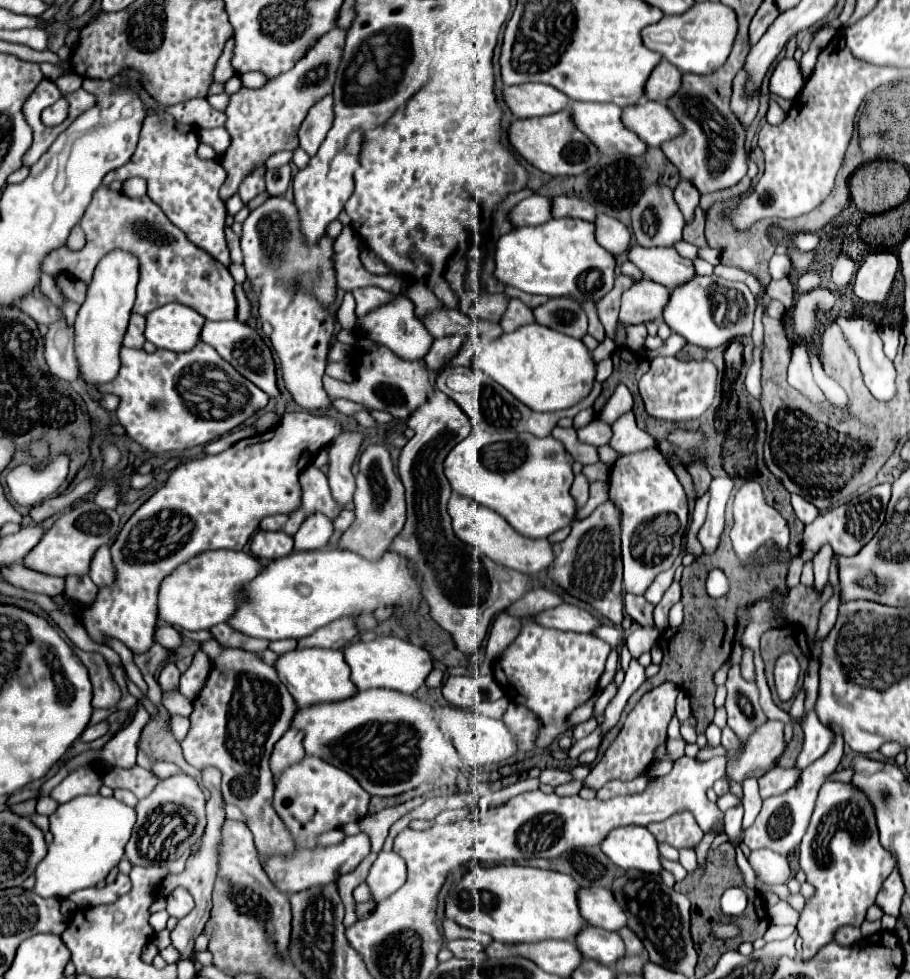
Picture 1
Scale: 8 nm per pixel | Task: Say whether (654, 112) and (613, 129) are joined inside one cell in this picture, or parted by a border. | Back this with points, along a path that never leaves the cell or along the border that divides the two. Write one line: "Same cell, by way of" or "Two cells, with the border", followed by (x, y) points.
Two cells, with the border (622, 108), (621, 118), (624, 127), (626, 129), (631, 129), (632, 133), (636, 133), (636, 135), (647, 145), (647, 147)

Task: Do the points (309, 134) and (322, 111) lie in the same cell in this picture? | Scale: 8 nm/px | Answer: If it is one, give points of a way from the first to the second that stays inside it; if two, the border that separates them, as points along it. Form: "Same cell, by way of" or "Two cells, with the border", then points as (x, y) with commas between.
Same cell, by way of (321, 125)

